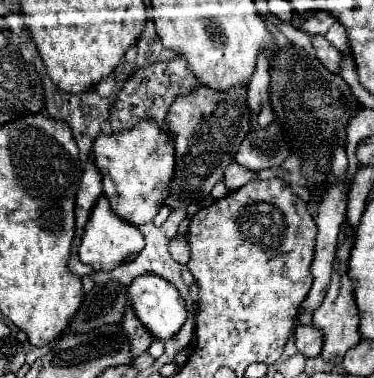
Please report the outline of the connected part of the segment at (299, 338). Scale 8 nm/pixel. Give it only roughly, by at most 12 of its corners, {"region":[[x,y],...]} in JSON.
{"region":[[297,325],[295,345],[307,359],[321,353],[315,327]]}

